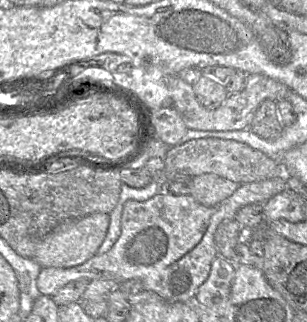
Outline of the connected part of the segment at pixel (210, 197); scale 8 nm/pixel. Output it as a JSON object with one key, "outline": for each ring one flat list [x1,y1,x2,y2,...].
{"outline":[[216,174,193,177,192,195,204,206,214,206,231,196,240,184]]}

